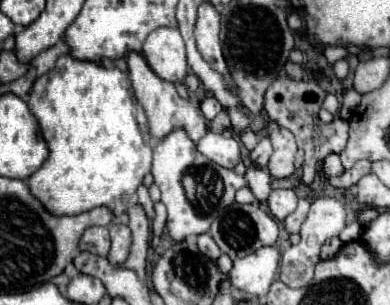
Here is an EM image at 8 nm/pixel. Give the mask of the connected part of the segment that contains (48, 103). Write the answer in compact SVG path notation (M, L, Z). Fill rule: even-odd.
M64 56L58 58L54 70L46 72L34 82L28 106L36 116L50 150L48 160L28 178L32 196L36 196L54 216L80 214L98 206L106 206L114 210L114 214L122 214L126 210L126 202L132 200L136 188L142 184L152 166L152 146L146 116L130 92L128 74L114 66L96 66L92 62L80 62Z

